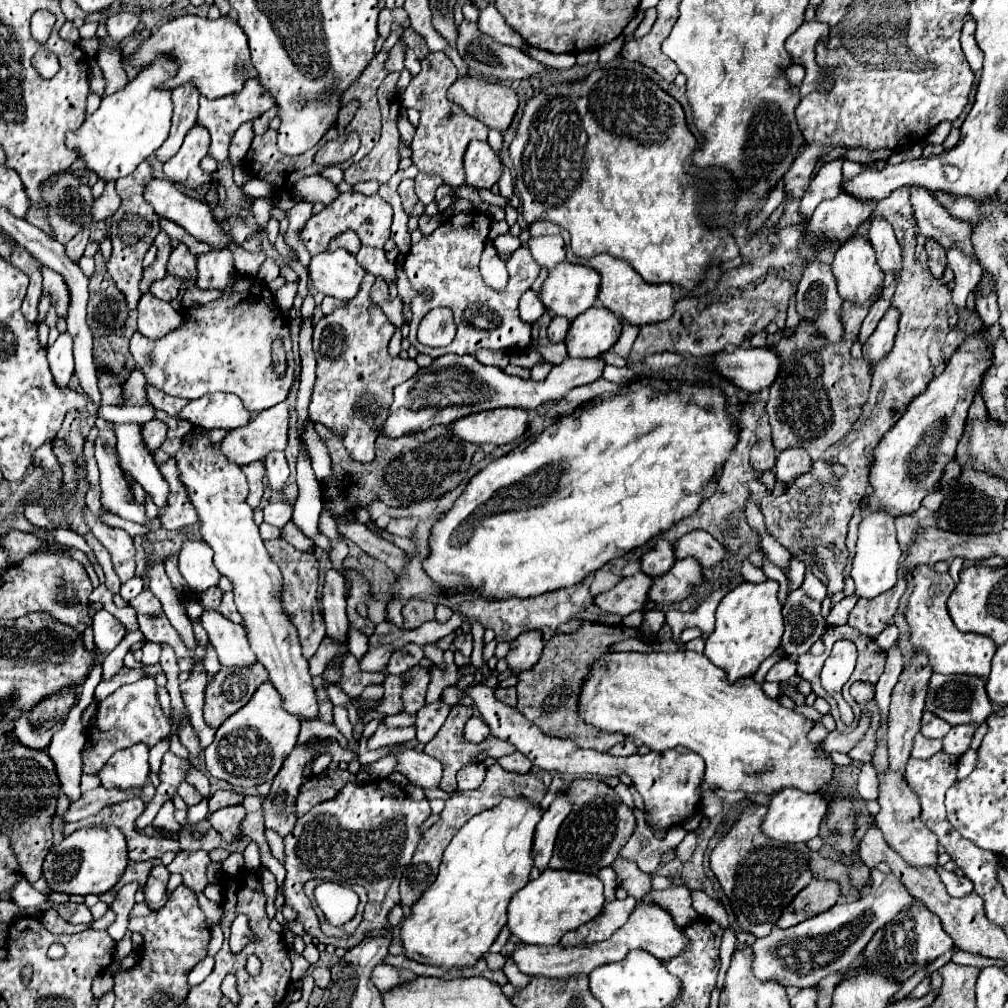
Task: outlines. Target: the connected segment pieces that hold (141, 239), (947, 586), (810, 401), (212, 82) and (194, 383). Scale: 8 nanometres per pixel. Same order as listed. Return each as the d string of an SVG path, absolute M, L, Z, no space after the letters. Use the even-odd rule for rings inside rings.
M144 160L130 176L118 180L118 196L122 198L122 204L118 212L114 212L112 216L112 254L110 254L110 260L106 262L106 268L108 268L108 274L114 278L116 286L126 294L130 310L136 308L138 298L140 298L138 284L142 282L142 272L144 272L142 258L146 250L152 246L156 234L162 230L160 216L144 200L144 188L150 180L154 180L154 176L152 176L152 166L148 160Z
M916 566L912 570L914 578L914 590L908 598L906 606L906 622L910 626L910 642L914 650L924 652L928 656L928 662L934 672L940 674L972 674L972 676L982 676L988 678L990 672L990 660L996 652L996 644L980 634L964 634L960 632L948 610L946 610L946 600L954 590L954 580L950 574L940 574L932 566Z
M842 304L842 322L846 334L844 342L840 344L828 344L822 336L818 336L810 322L800 322L794 330L794 336L784 338L774 346L782 360L782 370L774 386L770 386L770 400L766 410L770 416L772 442L776 452L786 448L804 448L812 460L818 460L822 452L840 442L840 438L844 438L858 420L860 410L868 400L872 378L870 366L864 360L854 360L850 356L850 346L858 336L868 308L868 304Z
M180 16L158 30L152 32L152 36L136 48L136 58L130 62L136 70L150 64L158 52L172 54L180 68L174 80L168 80L164 88L176 88L184 82L192 82L198 86L200 94L214 100L222 98L234 92L242 92L242 84L250 78L256 78L256 70L250 62L250 50L248 50L248 40L242 28L238 26L236 20L230 16L220 16L218 20L210 18L200 18L200 16Z
M206 252L198 256L198 264L196 264L196 272L198 278L194 280L198 288L202 290L210 290L216 288L220 290L220 298L216 302L210 304L198 304L194 302L192 306L188 306L184 310L184 320L178 328L174 328L172 332L168 332L162 340L148 340L144 334L134 332L134 336L130 338L130 352L134 356L136 368L140 368L146 376L146 382L154 388L160 388L162 392L170 394L170 396L178 396L178 398L188 398L188 400L196 400L198 396L210 394L210 392L232 392L236 396L242 398L244 406L250 412L262 412L268 410L272 406L276 406L278 402L286 400L288 390L292 386L292 380L295 380L295 359L292 352L292 339L290 330L284 330L286 322L284 322L284 314L278 308L272 292L268 290L266 284L256 282L254 278L244 278L242 274L232 274L234 268L234 258L232 252ZM274 340L282 340L283 346L288 356L288 368L286 374L280 376L274 370L272 364L272 344ZM146 354L152 354L152 364L146 364Z

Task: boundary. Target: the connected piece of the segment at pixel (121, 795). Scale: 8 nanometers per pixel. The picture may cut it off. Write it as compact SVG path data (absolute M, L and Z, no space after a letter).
M96 788L90 792L84 792L82 798L76 804L70 804L68 812L64 814L66 822L76 822L82 818L88 818L92 814L98 814L102 808L130 800L134 796L138 796L142 792L142 788L128 788L128 790L104 790L104 788Z

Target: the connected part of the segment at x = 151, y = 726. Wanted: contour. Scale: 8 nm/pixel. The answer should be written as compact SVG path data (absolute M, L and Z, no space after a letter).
M146 676L146 678L138 680L136 684L122 686L114 694L110 694L106 700L102 700L98 704L96 724L86 734L88 734L90 750L84 752L84 772L90 772L90 774L96 774L106 764L106 760L122 748L134 746L136 742L144 742L144 744L154 746L158 740L168 738L170 722L156 700L154 678Z

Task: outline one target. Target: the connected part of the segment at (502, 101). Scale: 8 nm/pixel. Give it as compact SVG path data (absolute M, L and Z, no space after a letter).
M458 78L452 88L448 90L448 98L454 100L456 104L460 104L470 116L478 118L480 122L484 122L490 130L498 130L498 132L506 132L512 124L512 118L518 110L518 96L512 88L508 86L500 86L500 84L490 84L484 82L480 78Z

